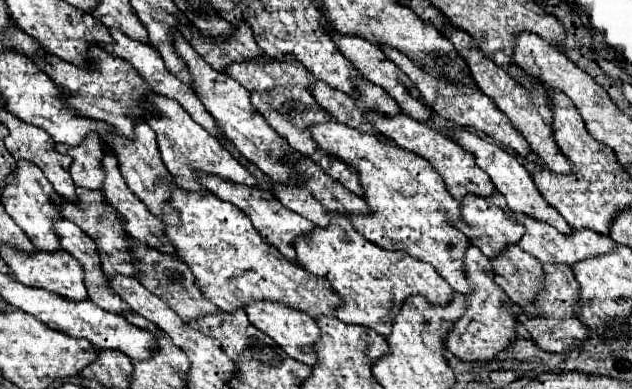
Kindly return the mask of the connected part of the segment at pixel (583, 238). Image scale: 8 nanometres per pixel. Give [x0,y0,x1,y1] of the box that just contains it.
[506,210,616,266]

